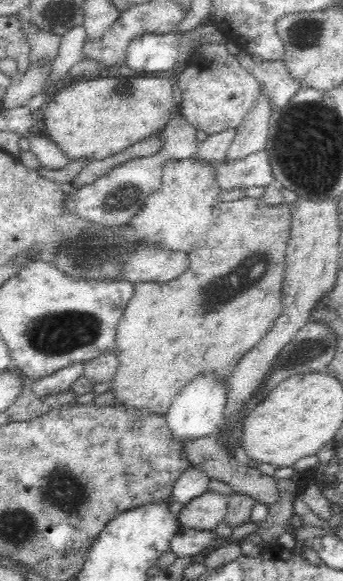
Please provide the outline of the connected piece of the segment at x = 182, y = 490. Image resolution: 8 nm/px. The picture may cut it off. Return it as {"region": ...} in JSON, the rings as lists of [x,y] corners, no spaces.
{"region":[[[189,462],[188,467],[176,479],[171,498],[184,506],[209,491],[210,479],[200,466]]]}

